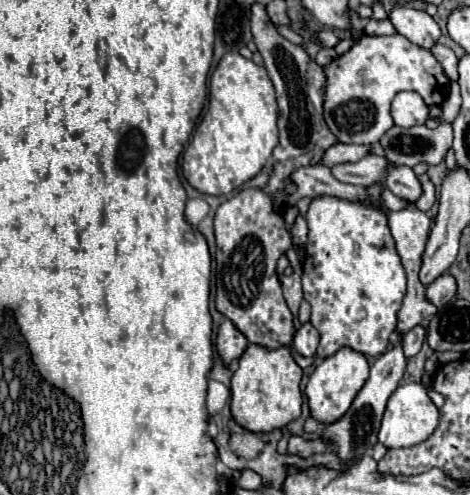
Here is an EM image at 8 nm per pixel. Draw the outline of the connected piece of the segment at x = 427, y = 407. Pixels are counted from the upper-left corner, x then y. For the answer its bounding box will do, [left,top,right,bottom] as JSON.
[379,378,439,448]

